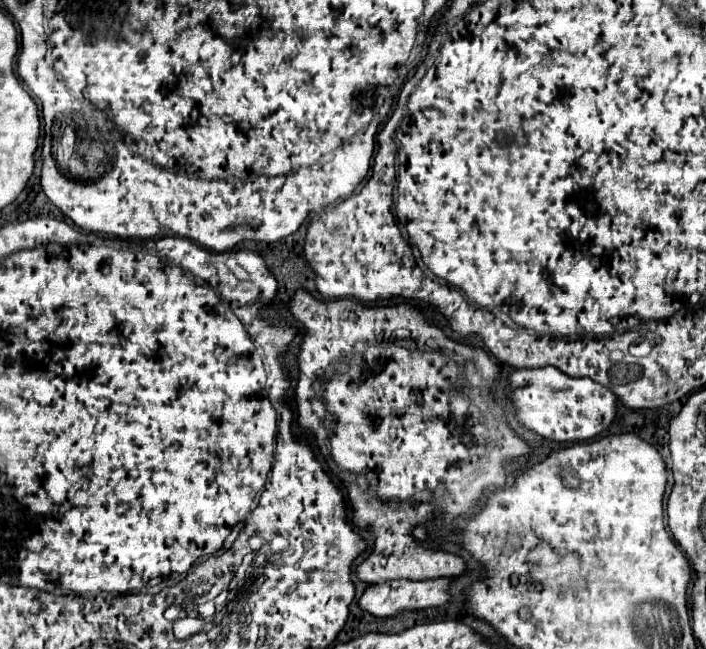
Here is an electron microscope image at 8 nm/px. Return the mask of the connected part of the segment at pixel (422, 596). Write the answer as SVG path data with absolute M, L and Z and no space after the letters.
M450 579L386 581L368 587L360 597L360 607L376 617L390 617L398 611L436 607L448 601L448 585Z

